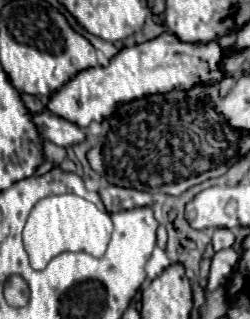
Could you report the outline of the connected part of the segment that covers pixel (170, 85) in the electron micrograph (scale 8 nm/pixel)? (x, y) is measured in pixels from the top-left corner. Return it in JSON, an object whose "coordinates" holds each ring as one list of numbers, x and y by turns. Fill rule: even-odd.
{"coordinates":[[162,33,160,37,146,41,142,45,124,47,116,57,112,57,108,67,88,67,78,71,68,83,64,83,54,95,50,95,46,107,78,125,88,127,90,121,108,119,116,107,124,101,132,101,152,93,168,93,172,89,190,89,196,83,218,83,222,71,218,63,222,61,224,51,216,41,210,43,182,43,172,33]]}

